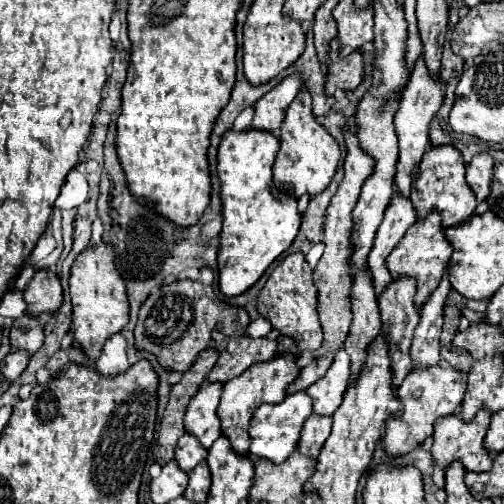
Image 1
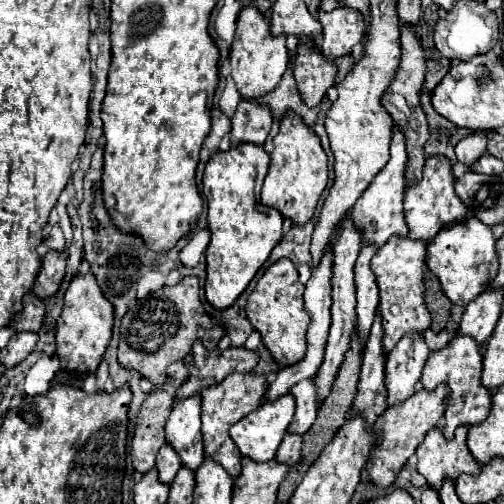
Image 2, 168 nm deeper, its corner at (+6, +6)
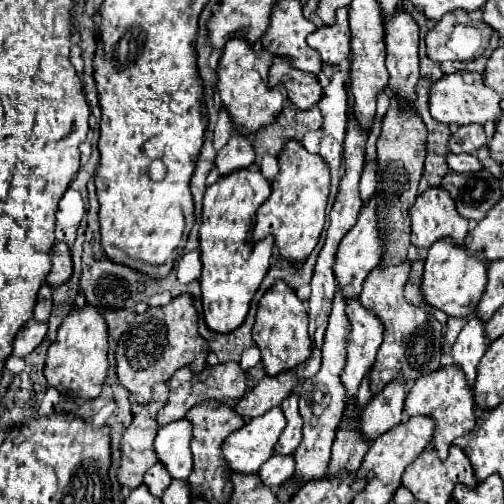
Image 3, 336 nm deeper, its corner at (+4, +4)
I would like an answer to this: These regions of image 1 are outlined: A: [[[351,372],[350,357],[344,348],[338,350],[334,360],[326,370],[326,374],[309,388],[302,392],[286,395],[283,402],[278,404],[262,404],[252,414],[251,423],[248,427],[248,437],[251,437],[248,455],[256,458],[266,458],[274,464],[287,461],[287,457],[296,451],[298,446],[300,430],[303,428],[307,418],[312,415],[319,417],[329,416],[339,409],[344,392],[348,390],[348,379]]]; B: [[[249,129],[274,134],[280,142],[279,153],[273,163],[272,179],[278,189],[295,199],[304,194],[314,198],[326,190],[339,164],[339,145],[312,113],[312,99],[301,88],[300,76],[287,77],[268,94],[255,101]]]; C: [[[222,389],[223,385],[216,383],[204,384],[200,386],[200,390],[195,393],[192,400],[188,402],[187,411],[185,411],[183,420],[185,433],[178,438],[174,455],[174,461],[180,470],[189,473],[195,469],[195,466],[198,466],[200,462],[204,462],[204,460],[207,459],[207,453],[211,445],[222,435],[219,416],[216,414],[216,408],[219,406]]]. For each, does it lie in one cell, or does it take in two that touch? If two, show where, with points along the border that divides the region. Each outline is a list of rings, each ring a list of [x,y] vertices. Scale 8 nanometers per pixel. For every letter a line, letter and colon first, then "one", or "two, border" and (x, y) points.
A: two, border (304, 391), (311, 400), (312, 414)
B: two, border (301, 88), (285, 111), (278, 136)
C: two, border (185, 433), (188, 432), (207, 451)

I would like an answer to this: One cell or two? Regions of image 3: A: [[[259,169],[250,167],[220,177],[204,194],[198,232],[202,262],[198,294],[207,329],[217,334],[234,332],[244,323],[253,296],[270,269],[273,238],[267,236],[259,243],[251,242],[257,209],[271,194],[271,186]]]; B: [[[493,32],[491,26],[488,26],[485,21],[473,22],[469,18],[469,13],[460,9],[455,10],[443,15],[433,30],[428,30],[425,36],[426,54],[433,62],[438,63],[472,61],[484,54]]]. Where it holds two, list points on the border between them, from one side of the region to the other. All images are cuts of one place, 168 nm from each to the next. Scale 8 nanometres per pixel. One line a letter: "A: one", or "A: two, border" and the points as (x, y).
A: one
B: one

